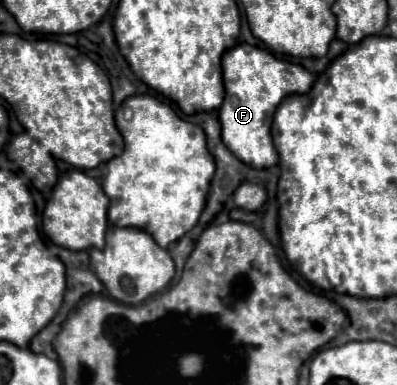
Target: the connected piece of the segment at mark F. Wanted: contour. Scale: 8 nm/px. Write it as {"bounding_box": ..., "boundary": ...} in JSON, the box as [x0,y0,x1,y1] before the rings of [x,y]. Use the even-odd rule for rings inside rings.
{"bounding_box":[218,43,314,167],"boundary":[[[238,43],[222,55],[222,73],[226,97],[218,109],[222,123],[222,141],[230,145],[230,151],[246,165],[252,167],[272,167],[278,163],[278,153],[272,143],[270,127],[272,117],[280,101],[294,93],[308,93],[314,75],[302,65],[274,57],[268,49],[252,47],[248,43]]]}

